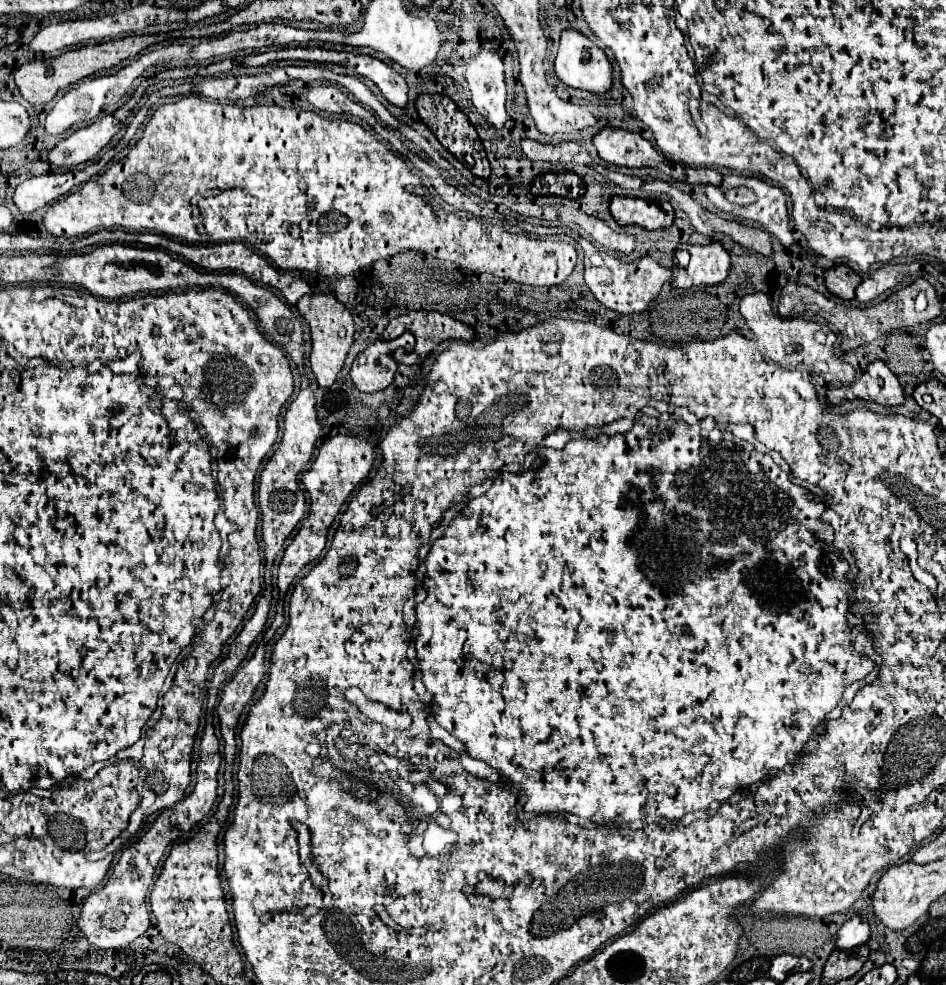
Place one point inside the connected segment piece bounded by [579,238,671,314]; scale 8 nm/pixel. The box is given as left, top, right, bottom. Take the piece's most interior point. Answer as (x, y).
(626, 287)

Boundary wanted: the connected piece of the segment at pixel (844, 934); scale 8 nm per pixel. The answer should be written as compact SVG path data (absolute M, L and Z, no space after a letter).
M853 916L851 920L847 920L839 928L839 932L837 932L837 946L843 948L843 950L861 946L861 944L865 944L869 940L869 934L871 934L871 926L869 926L867 918Z

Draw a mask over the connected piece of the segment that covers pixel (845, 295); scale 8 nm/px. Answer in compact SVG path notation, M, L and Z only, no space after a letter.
M843 264L843 266L829 268L825 272L825 284L831 294L835 294L843 300L853 300L855 288L861 284L861 276Z

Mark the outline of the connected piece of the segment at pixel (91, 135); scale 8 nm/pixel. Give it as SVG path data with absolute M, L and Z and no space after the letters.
M103 116L93 122L93 126L79 128L49 152L49 162L53 166L77 166L89 162L113 140L121 126L121 120L115 116Z

